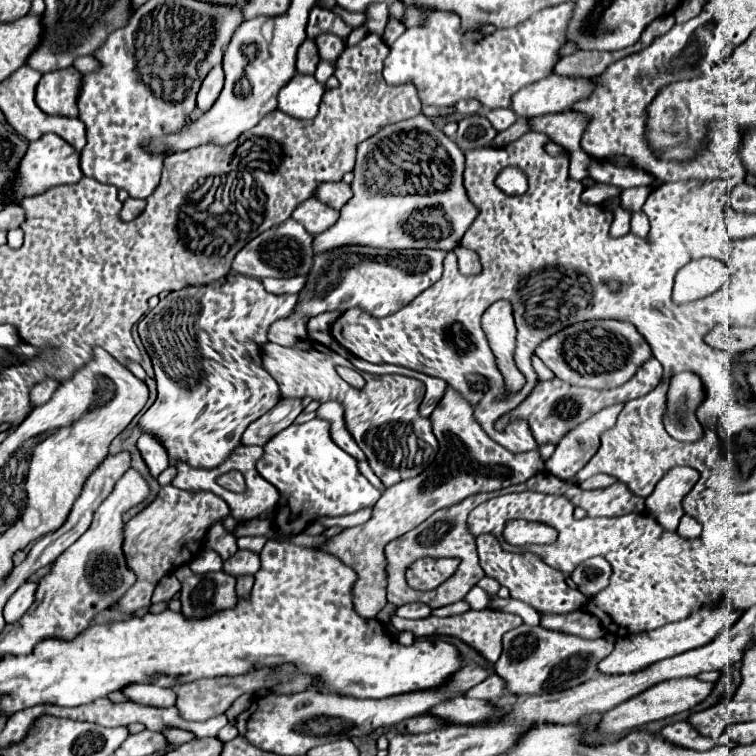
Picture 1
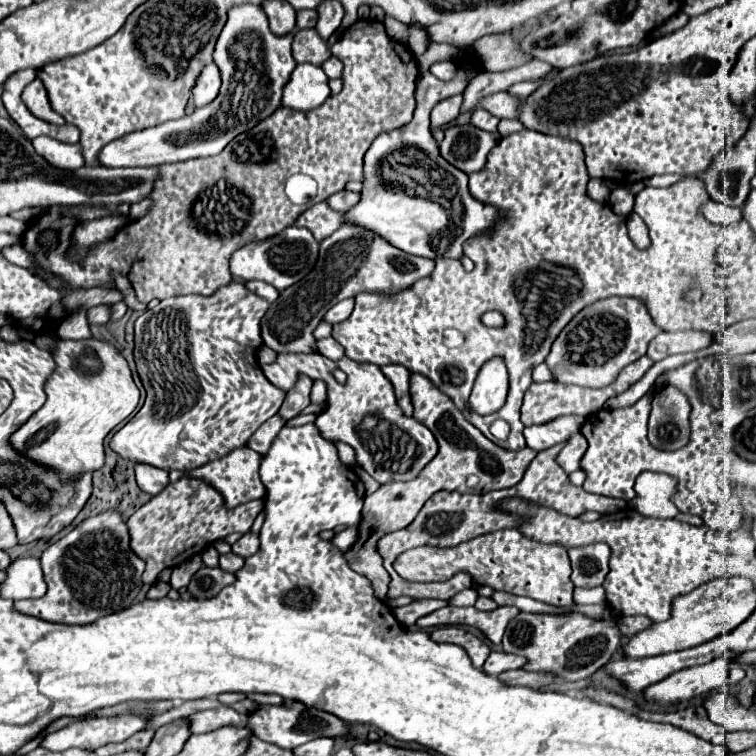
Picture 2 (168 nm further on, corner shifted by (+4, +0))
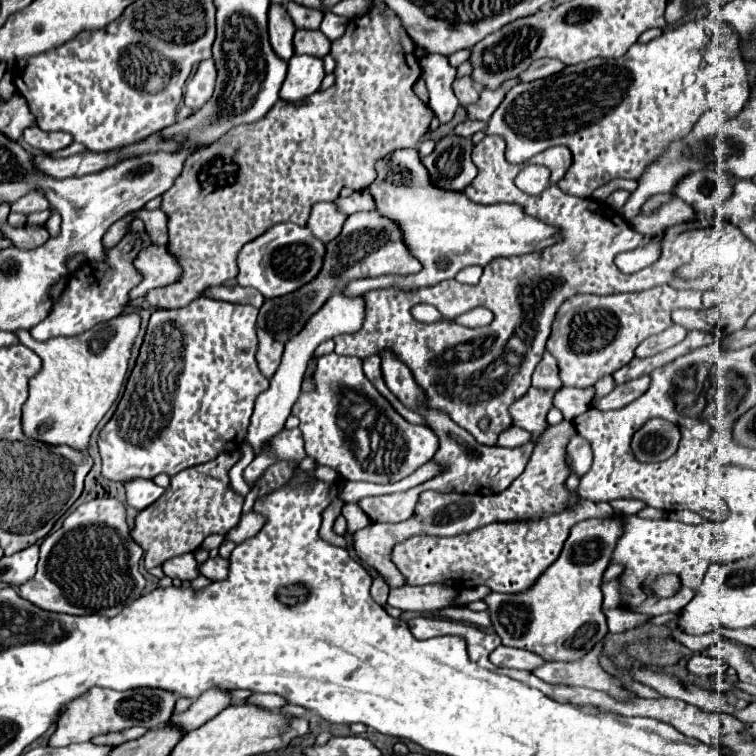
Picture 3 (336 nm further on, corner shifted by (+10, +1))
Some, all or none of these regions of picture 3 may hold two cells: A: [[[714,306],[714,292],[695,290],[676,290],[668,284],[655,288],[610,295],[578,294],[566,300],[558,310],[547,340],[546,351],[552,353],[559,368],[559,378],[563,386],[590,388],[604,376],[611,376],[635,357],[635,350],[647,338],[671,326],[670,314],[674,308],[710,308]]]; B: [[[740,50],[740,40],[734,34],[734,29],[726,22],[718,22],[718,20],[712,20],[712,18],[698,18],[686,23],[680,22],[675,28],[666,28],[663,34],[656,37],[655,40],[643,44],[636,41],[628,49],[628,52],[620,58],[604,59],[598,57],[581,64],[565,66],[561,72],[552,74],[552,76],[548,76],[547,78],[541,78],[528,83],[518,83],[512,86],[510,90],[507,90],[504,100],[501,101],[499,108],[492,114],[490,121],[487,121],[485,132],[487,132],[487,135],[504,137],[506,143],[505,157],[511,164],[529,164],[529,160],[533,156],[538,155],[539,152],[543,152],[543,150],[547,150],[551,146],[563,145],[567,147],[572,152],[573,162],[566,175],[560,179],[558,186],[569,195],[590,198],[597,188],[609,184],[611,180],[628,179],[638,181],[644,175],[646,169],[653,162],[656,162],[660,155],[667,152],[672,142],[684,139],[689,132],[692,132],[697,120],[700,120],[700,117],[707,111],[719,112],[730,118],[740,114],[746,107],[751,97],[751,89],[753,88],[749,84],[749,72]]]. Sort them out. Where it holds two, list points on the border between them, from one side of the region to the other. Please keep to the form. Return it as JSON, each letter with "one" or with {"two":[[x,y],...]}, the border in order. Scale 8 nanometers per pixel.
{"A":"one","B":"one"}

